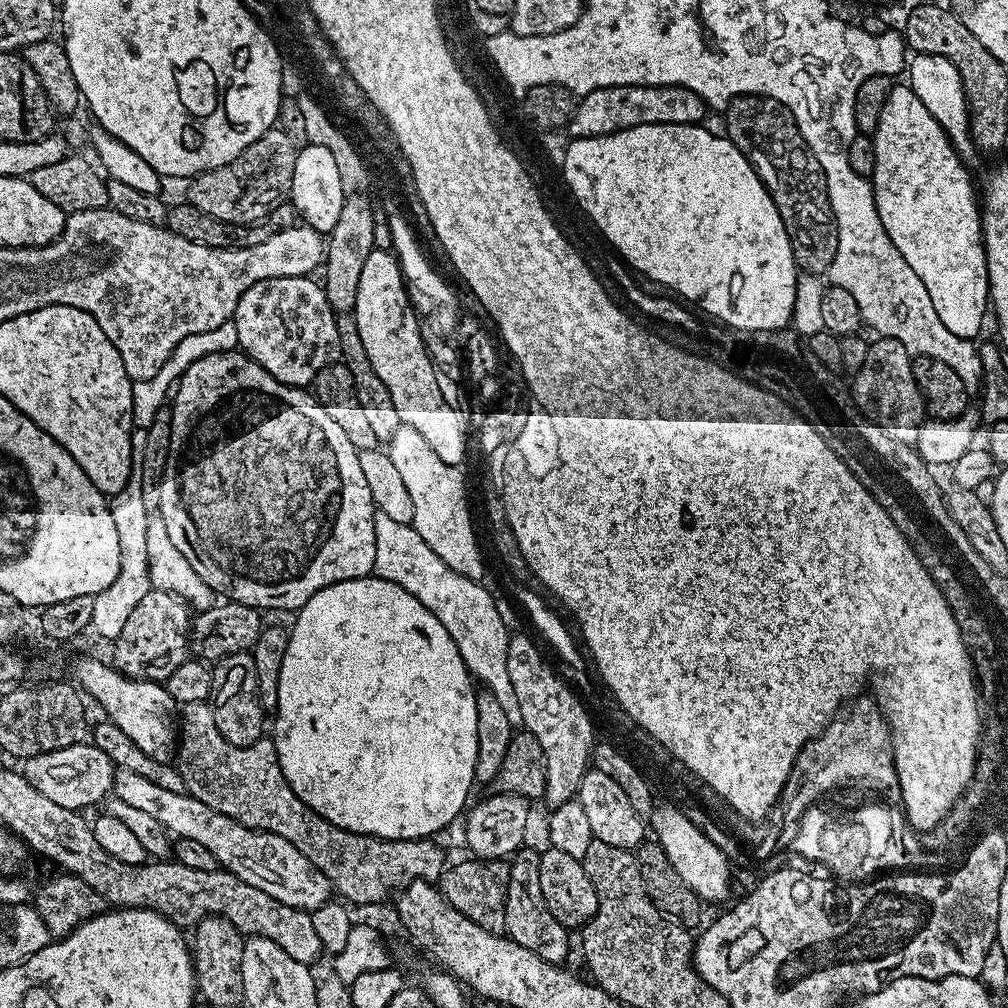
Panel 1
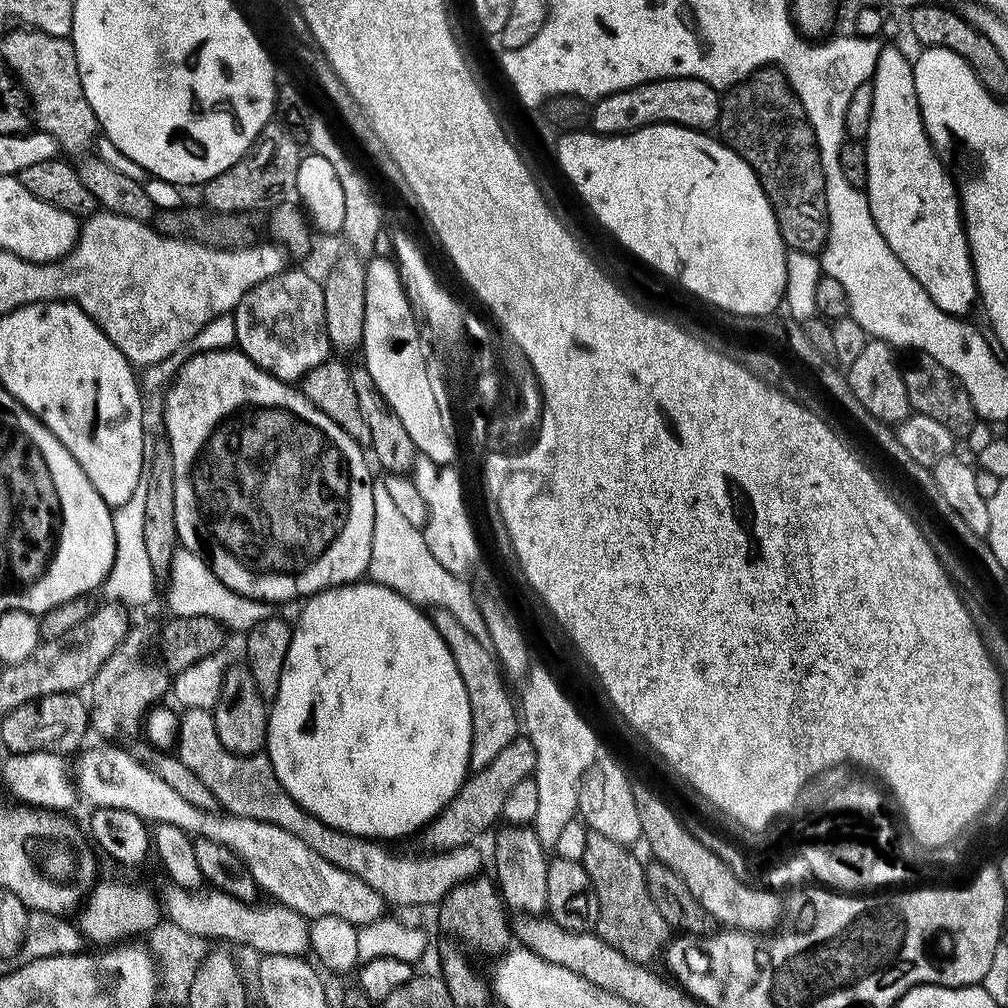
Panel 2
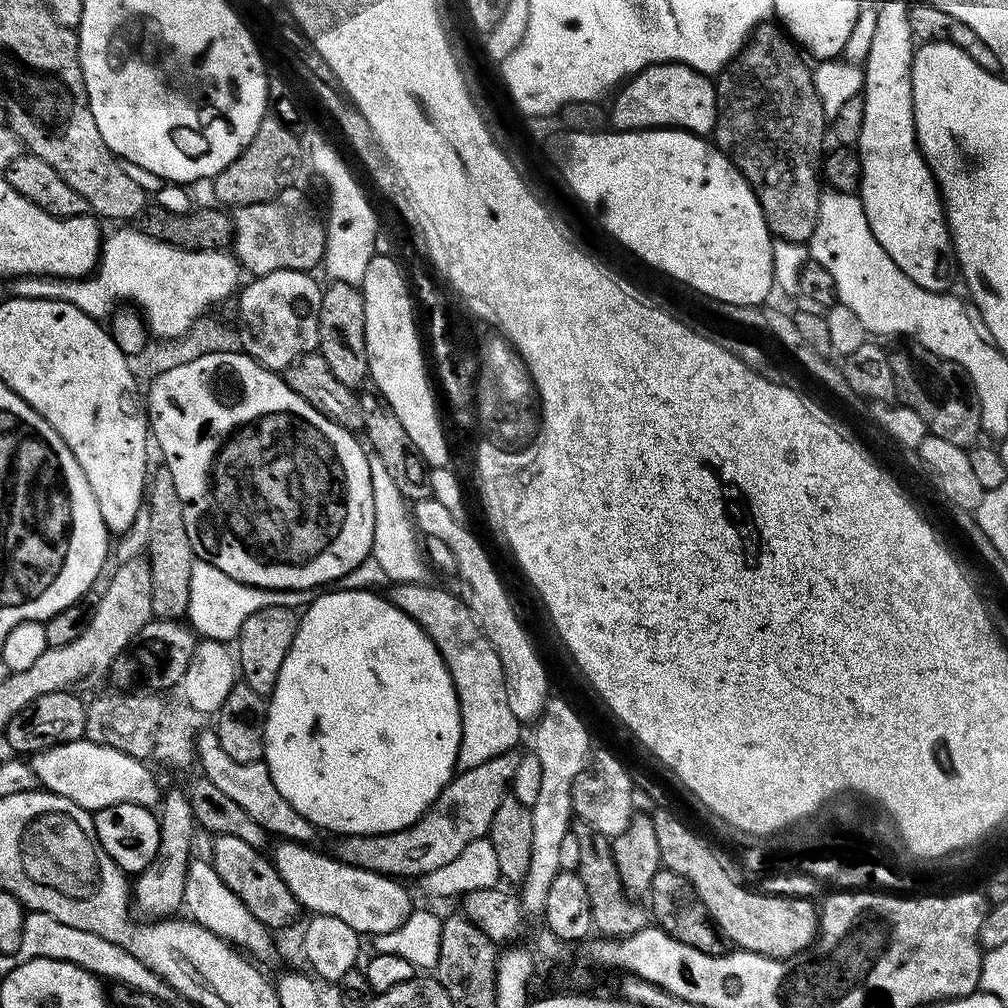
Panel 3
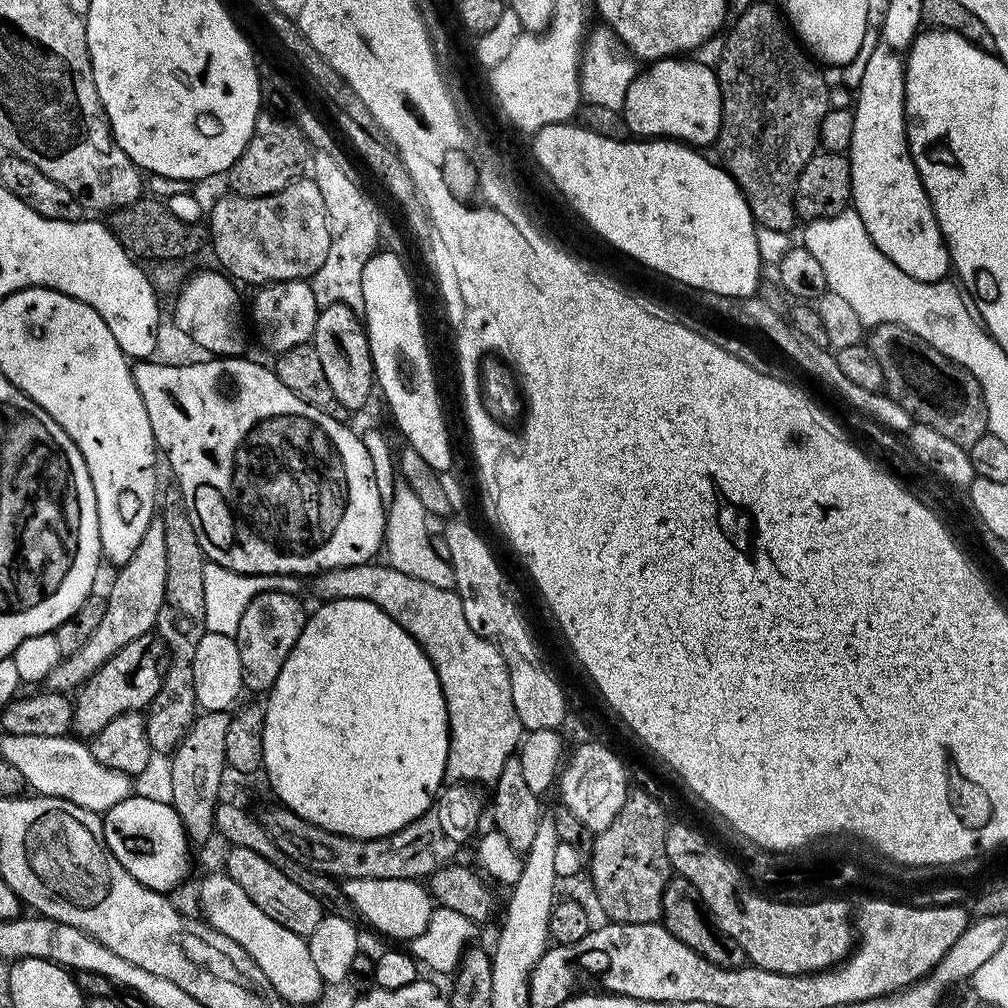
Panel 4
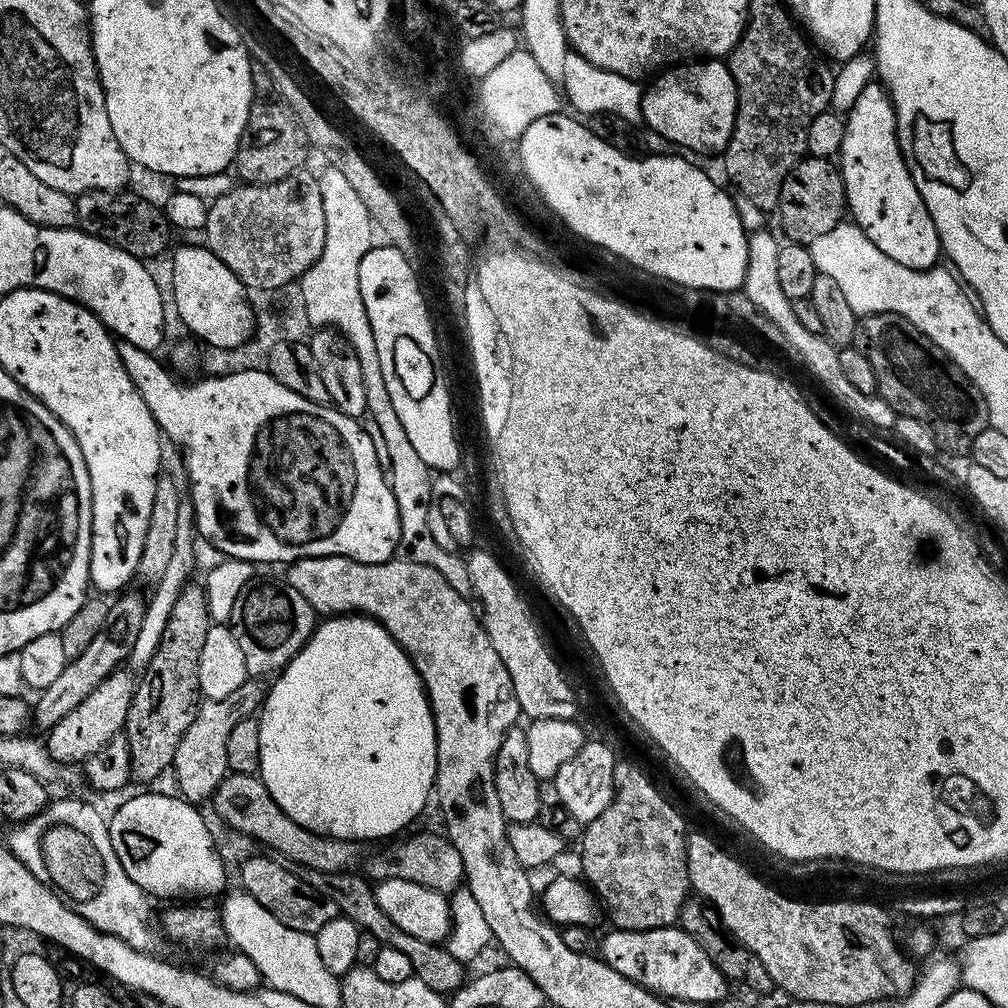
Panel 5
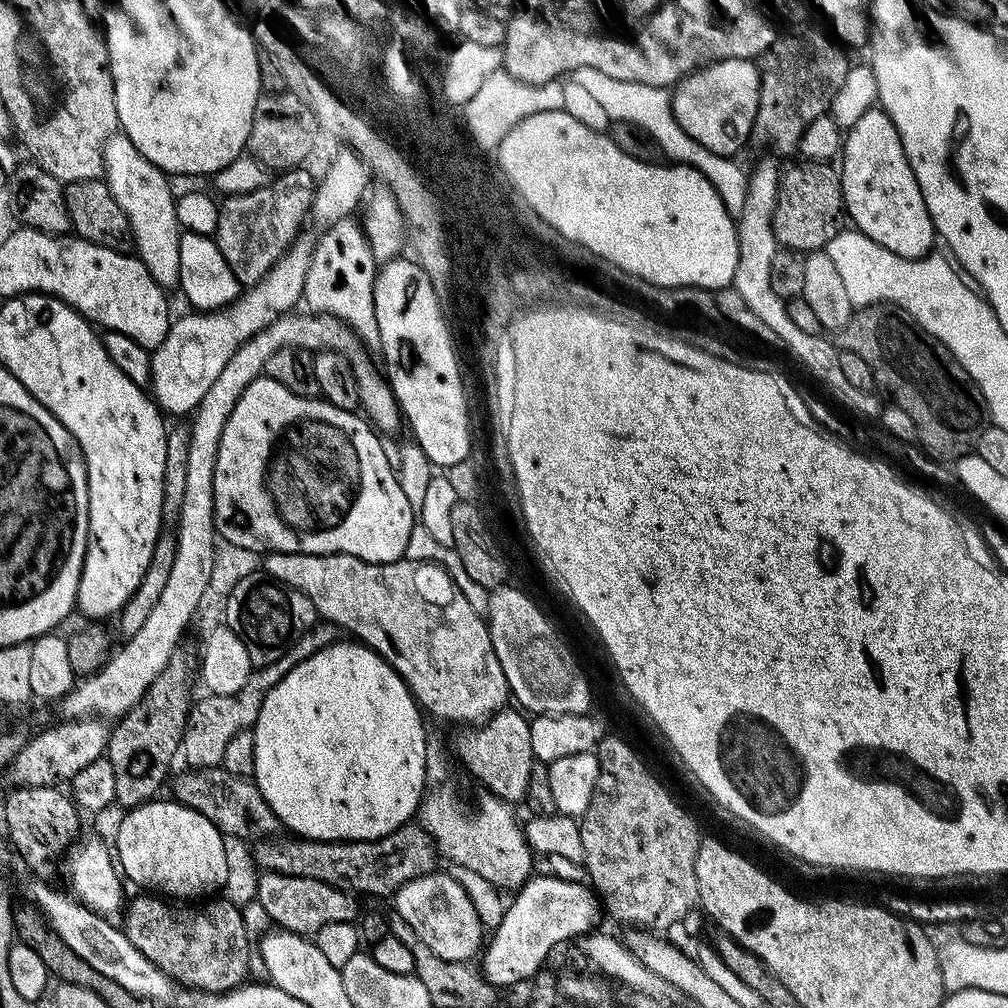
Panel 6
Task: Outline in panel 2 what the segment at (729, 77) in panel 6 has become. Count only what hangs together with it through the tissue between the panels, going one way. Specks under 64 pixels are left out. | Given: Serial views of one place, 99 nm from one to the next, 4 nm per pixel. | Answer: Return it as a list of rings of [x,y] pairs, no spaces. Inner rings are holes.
[[[668,76],[664,80],[651,80],[621,92],[615,92],[595,101],[590,108],[590,128],[601,136],[622,136],[625,132],[633,132],[651,124],[677,124],[683,128],[712,130],[717,127],[720,118],[721,93],[698,78],[682,78]]]

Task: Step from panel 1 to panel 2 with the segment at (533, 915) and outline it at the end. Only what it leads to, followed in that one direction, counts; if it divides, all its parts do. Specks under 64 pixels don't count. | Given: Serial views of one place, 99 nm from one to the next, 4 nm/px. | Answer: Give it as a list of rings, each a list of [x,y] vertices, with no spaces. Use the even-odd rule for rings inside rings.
[[[504,826],[496,836],[492,856],[496,859],[495,883],[500,896],[509,909],[517,908],[520,914],[540,914],[548,907],[546,894],[546,870],[549,857],[546,848],[540,844],[538,834],[532,826]]]

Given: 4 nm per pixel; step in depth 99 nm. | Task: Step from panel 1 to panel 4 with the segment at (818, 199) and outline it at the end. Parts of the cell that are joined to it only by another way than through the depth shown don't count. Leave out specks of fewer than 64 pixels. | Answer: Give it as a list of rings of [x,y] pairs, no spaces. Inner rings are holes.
[[[752,4],[736,20],[732,29],[727,29],[728,37],[720,48],[720,57],[714,60],[716,77],[720,83],[722,94],[722,122],[720,132],[716,136],[714,145],[715,155],[719,163],[734,178],[739,185],[746,202],[750,206],[750,214],[759,227],[766,230],[778,230],[779,232],[791,233],[792,227],[798,224],[796,210],[796,183],[800,180],[802,170],[796,172],[792,168],[792,152],[780,152],[792,148],[788,132],[792,130],[792,112],[784,114],[784,104],[776,102],[774,90],[782,90],[782,86],[788,86],[786,82],[796,76],[796,70],[800,66],[800,60],[806,59],[809,53],[802,47],[799,39],[790,31],[785,17],[779,7],[772,4]]]

